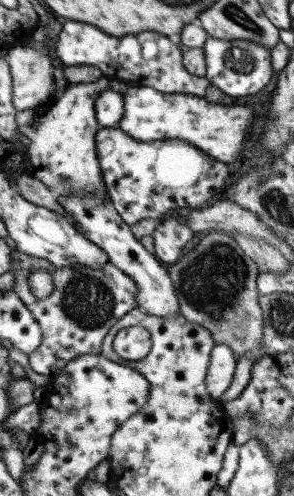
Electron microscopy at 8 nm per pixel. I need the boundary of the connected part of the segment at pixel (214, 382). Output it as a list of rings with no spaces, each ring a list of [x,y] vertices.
[[[226,345],[212,347],[205,375],[205,386],[216,406],[219,406],[218,399],[230,385],[234,368],[238,363]]]

